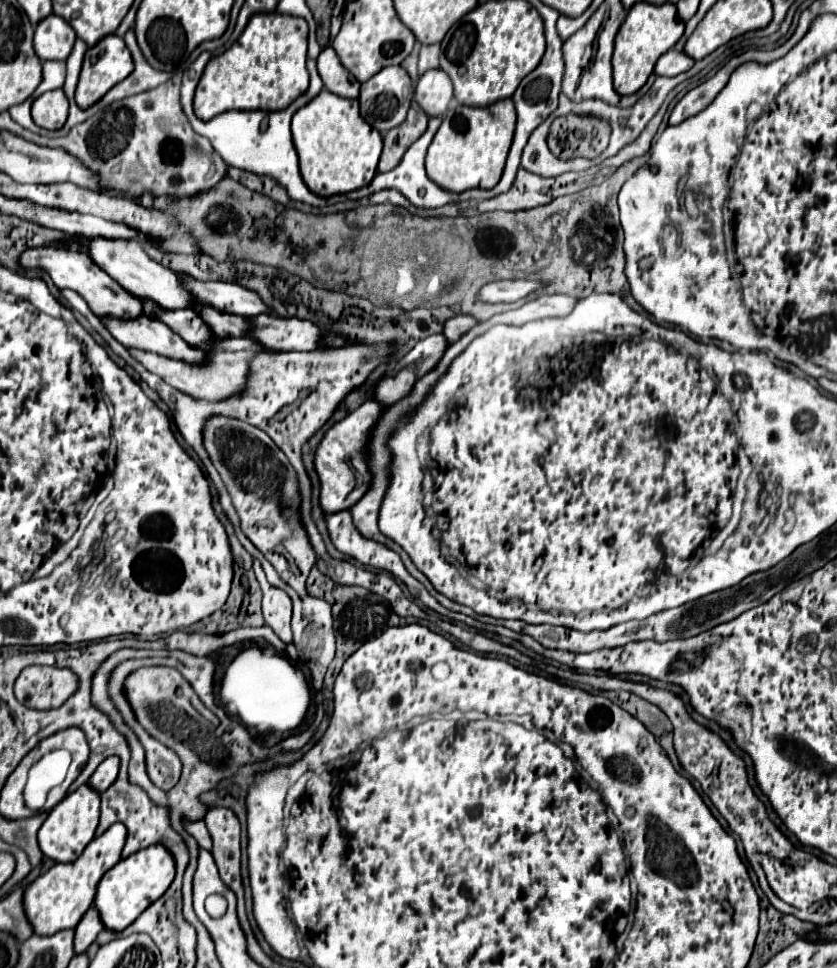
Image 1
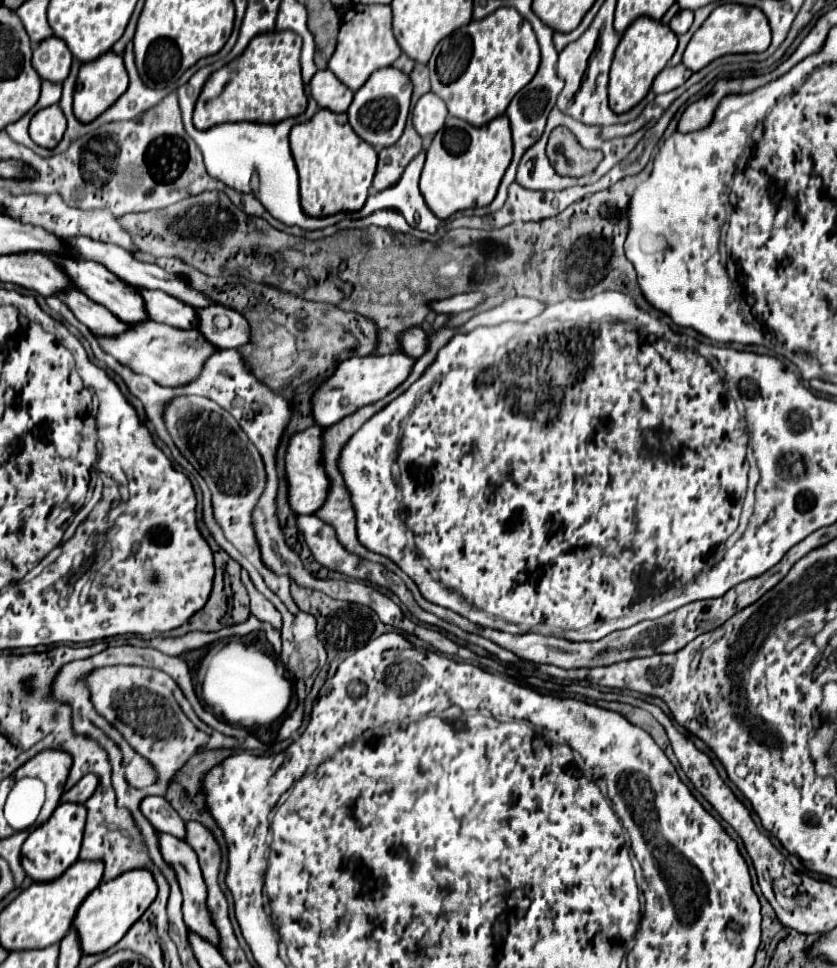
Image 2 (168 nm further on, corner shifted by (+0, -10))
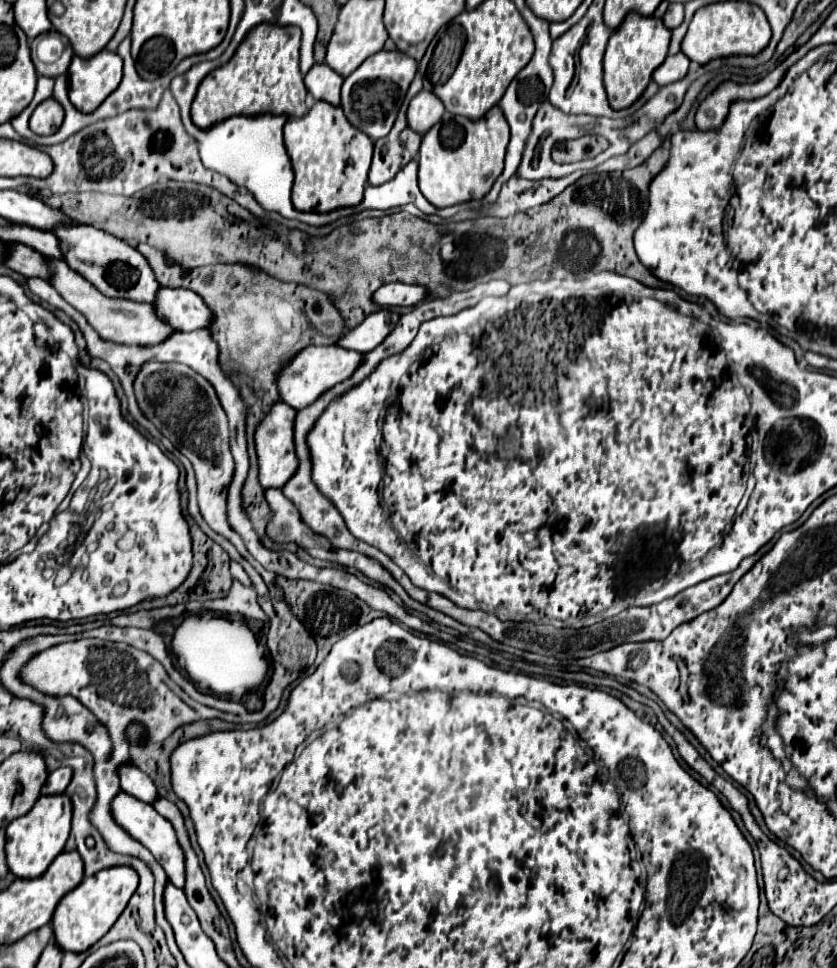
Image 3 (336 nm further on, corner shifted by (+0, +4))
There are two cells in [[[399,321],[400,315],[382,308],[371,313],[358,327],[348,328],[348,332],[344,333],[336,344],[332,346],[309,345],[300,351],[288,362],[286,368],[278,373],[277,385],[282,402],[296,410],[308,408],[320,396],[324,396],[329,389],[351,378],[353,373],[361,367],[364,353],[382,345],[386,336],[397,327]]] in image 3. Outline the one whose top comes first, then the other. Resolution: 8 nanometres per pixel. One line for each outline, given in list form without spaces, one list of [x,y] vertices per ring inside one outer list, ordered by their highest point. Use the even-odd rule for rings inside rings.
[[[386,308],[379,309],[366,317],[358,327],[348,328],[348,332],[344,333],[336,344],[363,354],[367,353],[382,345],[399,321],[400,315],[397,313]]]
[[[334,344],[332,346],[309,345],[288,362],[286,368],[278,373],[277,385],[280,389],[282,402],[293,409],[303,410],[315,403],[320,396],[337,384],[343,383],[353,376],[361,367],[364,354]]]

